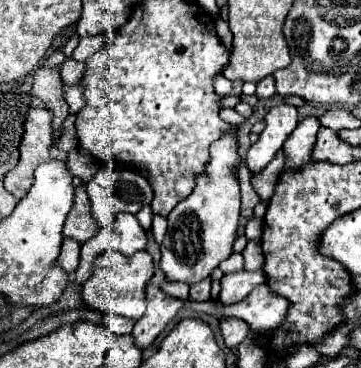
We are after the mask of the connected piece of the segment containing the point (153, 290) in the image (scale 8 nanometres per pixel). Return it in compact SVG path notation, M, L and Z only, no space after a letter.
M147 286L147 312L141 320L135 322L131 332L137 348L149 348L153 340L163 332L163 328L173 320L173 316L183 306L183 300L165 294L159 286Z

